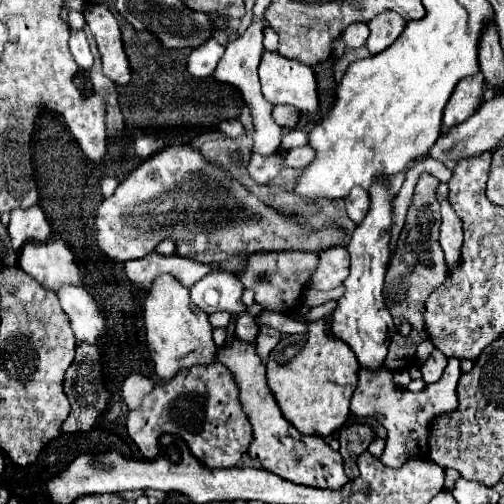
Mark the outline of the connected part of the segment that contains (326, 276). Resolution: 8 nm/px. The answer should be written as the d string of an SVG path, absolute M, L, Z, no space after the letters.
M342 246L328 248L320 254L320 264L318 264L318 270L314 272L310 284L316 290L332 290L346 280L348 268L350 268L348 250Z

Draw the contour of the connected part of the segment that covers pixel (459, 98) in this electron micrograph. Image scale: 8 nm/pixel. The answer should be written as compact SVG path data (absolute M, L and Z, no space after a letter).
M482 72L468 76L458 82L458 88L454 90L446 110L444 110L444 126L456 126L470 118L482 104L484 96L484 76Z

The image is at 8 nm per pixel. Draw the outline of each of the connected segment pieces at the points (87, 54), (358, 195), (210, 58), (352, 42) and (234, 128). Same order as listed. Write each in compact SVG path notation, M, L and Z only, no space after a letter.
M72 30L72 34L70 34L70 52L72 52L76 64L82 70L90 70L92 68L94 58L92 58L92 52L90 52L90 46L88 46L84 30Z
M352 188L350 190L350 196L346 196L346 212L348 212L348 218L358 224L366 216L368 204L370 204L368 192L364 188Z
M214 38L208 44L202 44L202 48L196 48L188 58L188 72L196 78L210 76L214 68L218 66L220 58L224 54L224 46L220 46Z
M350 24L344 34L342 34L342 40L346 42L346 48L360 48L366 44L366 38L368 38L368 26L366 24Z
M234 118L234 120L230 120L230 122L220 124L220 126L218 126L218 130L220 130L220 132L224 132L226 136L240 136L240 134L244 134L244 126L242 126L242 122L240 122L238 118Z

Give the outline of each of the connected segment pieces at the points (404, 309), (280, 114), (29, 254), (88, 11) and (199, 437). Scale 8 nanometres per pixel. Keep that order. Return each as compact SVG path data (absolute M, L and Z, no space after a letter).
M422 174L418 178L418 184L414 188L412 204L406 214L404 228L400 232L400 238L396 242L396 252L388 264L386 280L384 280L384 300L386 308L394 316L394 324L400 326L402 320L408 320L412 324L410 336L402 336L400 332L394 334L394 340L390 340L390 352L386 360L386 368L390 370L404 370L414 362L416 346L424 340L428 340L428 334L424 330L424 318L422 308L430 292L440 286L448 274L444 252L440 248L438 236L440 236L440 204L436 202L436 186L438 180L432 174Z
M288 104L274 106L274 120L278 122L278 126L282 126L282 128L294 128L298 118L300 118L300 112L296 108L290 108Z
M64 240L28 242L26 248L20 250L20 268L52 292L62 284L82 286L80 268Z
M88 4L82 14L102 54L104 74L116 84L128 84L130 82L130 62L122 46L120 28L118 28L116 18L104 4Z
M220 362L184 368L170 382L156 382L154 390L142 400L142 404L128 414L126 430L128 428L132 442L144 458L156 458L158 438L162 434L176 434L208 468L236 466L252 438L250 422L238 400L238 386L230 376L230 370Z

